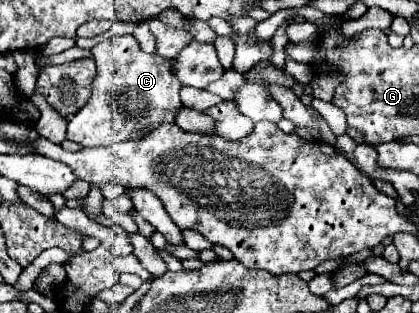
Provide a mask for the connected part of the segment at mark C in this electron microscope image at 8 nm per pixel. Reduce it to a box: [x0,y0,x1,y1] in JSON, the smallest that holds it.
[66,36,182,146]

